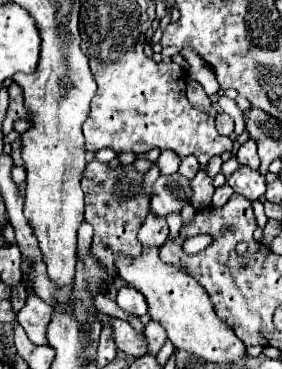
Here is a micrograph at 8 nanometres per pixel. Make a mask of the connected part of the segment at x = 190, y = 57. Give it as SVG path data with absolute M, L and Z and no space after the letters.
M183 48L181 50L181 56L187 60L189 64L189 76L197 82L201 82L201 86L205 88L207 94L215 94L219 92L219 82L215 78L215 72L213 68L193 50L193 48Z

